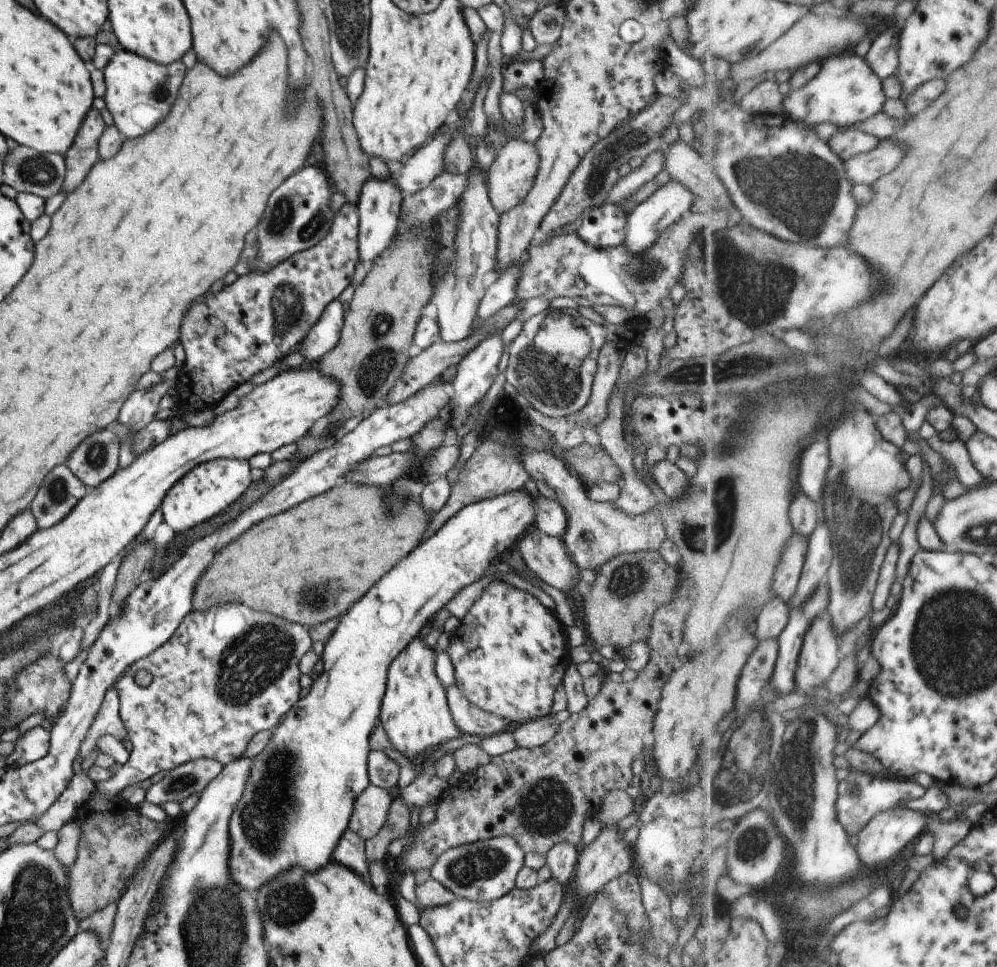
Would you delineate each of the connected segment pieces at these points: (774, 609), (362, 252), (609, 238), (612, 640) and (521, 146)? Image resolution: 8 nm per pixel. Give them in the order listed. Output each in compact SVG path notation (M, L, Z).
M773 596L773 602L769 602L759 616L757 622L757 638L761 640L778 640L781 633L787 628L790 621L790 608L788 603L779 596Z
M390 175L385 179L370 176L369 180L363 182L355 205L359 218L357 233L358 261L364 263L366 267L369 267L371 262L391 244L391 240L396 234L402 199L403 195L393 186Z
M603 201L599 206L584 212L575 233L593 248L615 248L621 245L625 238L627 216L629 212L619 203L609 204Z
M657 550L639 551L633 554L617 554L595 571L595 578L583 594L583 622L587 626L586 634L596 646L613 646L616 650L626 650L633 643L646 640L651 632L653 613L667 604L675 592L679 578L676 567L669 566Z
M508 140L497 151L497 158L487 171L487 191L489 202L498 215L509 212L517 206L531 190L539 164L539 156L532 143L522 140Z

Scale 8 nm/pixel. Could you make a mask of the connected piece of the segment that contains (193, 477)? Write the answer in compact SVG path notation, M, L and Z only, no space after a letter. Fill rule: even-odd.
M217 458L209 462L201 462L188 470L165 493L160 507L163 524L171 527L174 534L181 534L193 526L217 516L235 502L250 486L250 466L247 460L237 458Z

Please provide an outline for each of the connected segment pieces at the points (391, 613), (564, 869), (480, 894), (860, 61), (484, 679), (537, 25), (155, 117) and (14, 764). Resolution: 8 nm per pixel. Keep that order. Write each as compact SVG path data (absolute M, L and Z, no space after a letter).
M524 487L519 490L505 492L505 494L500 494L493 498L464 505L453 516L450 516L447 522L431 538L427 538L423 544L419 544L417 548L413 548L405 558L401 558L401 562L397 562L397 566L393 566L385 576L381 576L379 582L357 604L353 604L349 608L349 612L339 620L335 630L328 636L329 640L324 644L322 655L319 656L320 661L318 665L320 667L320 675L310 684L308 693L303 698L298 698L297 702L291 708L288 708L281 724L276 725L272 729L269 742L263 746L263 750L257 756L253 757L253 764L251 765L251 770L249 770L249 776L245 781L241 798L239 798L239 802L237 802L236 809L229 818L227 826L227 834L229 837L227 868L229 868L231 882L235 882L237 886L241 886L241 888L255 894L255 890L262 883L269 882L271 878L279 876L281 872L287 872L287 870L291 870L295 866L301 868L303 872L317 872L317 870L321 870L327 862L332 860L331 856L337 846L337 840L341 838L341 832L345 828L348 828L348 820L353 810L355 798L359 796L361 790L365 790L365 786L369 783L366 769L367 753L369 751L367 738L369 738L371 726L375 726L375 720L377 720L379 714L389 664L407 646L411 638L426 631L433 616L437 614L440 608L443 608L461 588L477 582L489 567L491 560L497 554L501 554L501 552L507 550L513 544L515 538L519 538L521 534L525 533L525 530L533 523L533 504L534 496L529 496L528 487Z
M565 840L557 842L555 846L549 848L546 854L546 865L553 880L559 880L563 886L571 883L578 851L579 846L569 844Z
M509 835L470 842L444 850L431 866L429 876L456 897L475 902L489 902L505 896L515 886L515 877L524 865L524 852Z
M850 52L835 54L821 63L821 72L805 86L791 89L783 98L783 115L794 121L811 123L812 125L833 123L839 127L851 127L865 122L867 118L883 112L885 108L885 92L883 84L872 64L866 57Z
M503 581L489 582L479 598L459 619L447 652L455 669L456 686L467 702L491 716L507 720L510 727L551 714L553 693L561 684L567 665L571 664L563 626L529 593Z
M541 4L527 18L527 29L533 37L533 40L535 40L535 44L554 43L559 38L566 16L563 4Z
M120 48L113 51L109 62L102 69L105 92L102 96L105 108L110 112L113 126L125 138L139 138L145 132L153 130L157 122L161 122L179 92L179 84L183 80L183 64L181 60L173 64L162 65L143 58L139 54Z
M37 725L25 732L14 742L13 751L5 757L9 768L19 768L43 758L48 753L50 732Z

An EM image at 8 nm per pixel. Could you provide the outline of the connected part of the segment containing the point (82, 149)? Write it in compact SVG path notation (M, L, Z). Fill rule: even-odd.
M91 107L81 120L77 136L64 152L65 172L62 188L65 195L73 192L97 160L97 143L105 124L101 114Z

